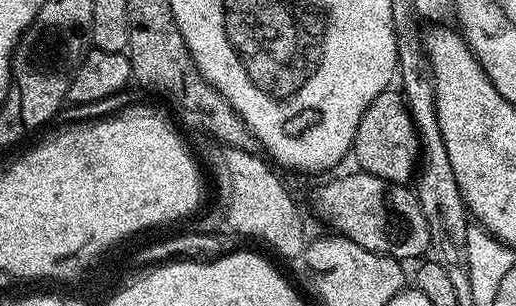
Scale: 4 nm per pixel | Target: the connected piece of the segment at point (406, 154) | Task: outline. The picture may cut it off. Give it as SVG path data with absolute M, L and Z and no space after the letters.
M399 88L383 89L378 99L374 99L370 107L366 107L358 123L351 152L354 157L356 153L356 161L360 164L357 166L363 172L378 175L378 179L386 179L396 185L408 185L417 176L418 166L421 164L419 135Z

